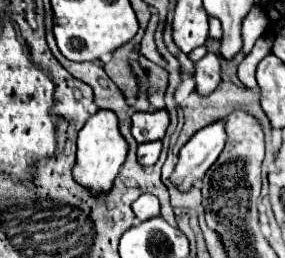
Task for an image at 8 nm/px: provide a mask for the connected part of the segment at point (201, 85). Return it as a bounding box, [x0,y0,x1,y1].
[194,53,220,95]

